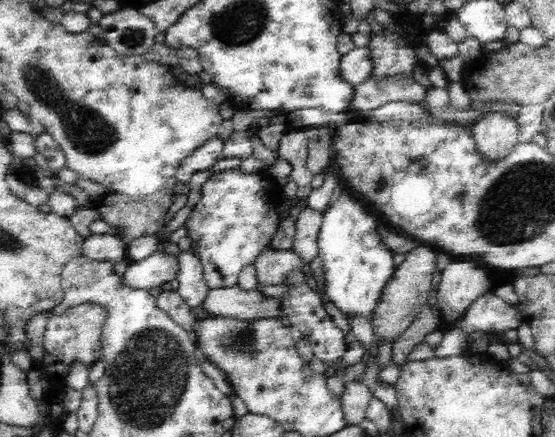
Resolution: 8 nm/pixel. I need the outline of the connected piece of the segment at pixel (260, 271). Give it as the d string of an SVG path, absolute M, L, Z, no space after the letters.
M266 246L256 258L254 266L257 272L257 282L261 286L268 284L280 284L286 280L286 274L296 268L306 268L304 259L290 250L274 250Z

